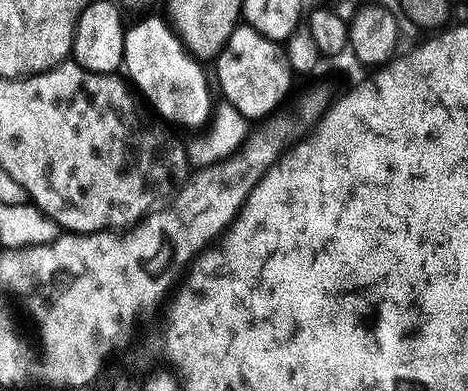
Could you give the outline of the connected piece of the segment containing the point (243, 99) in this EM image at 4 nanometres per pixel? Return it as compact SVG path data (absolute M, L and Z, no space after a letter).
M240 24L235 28L219 52L216 65L216 86L217 89L218 86L222 89L221 97L231 102L247 120L269 119L273 115L270 113L285 100L286 93L290 90L292 71L286 59L285 49L268 36L256 32L256 28L251 26Z

